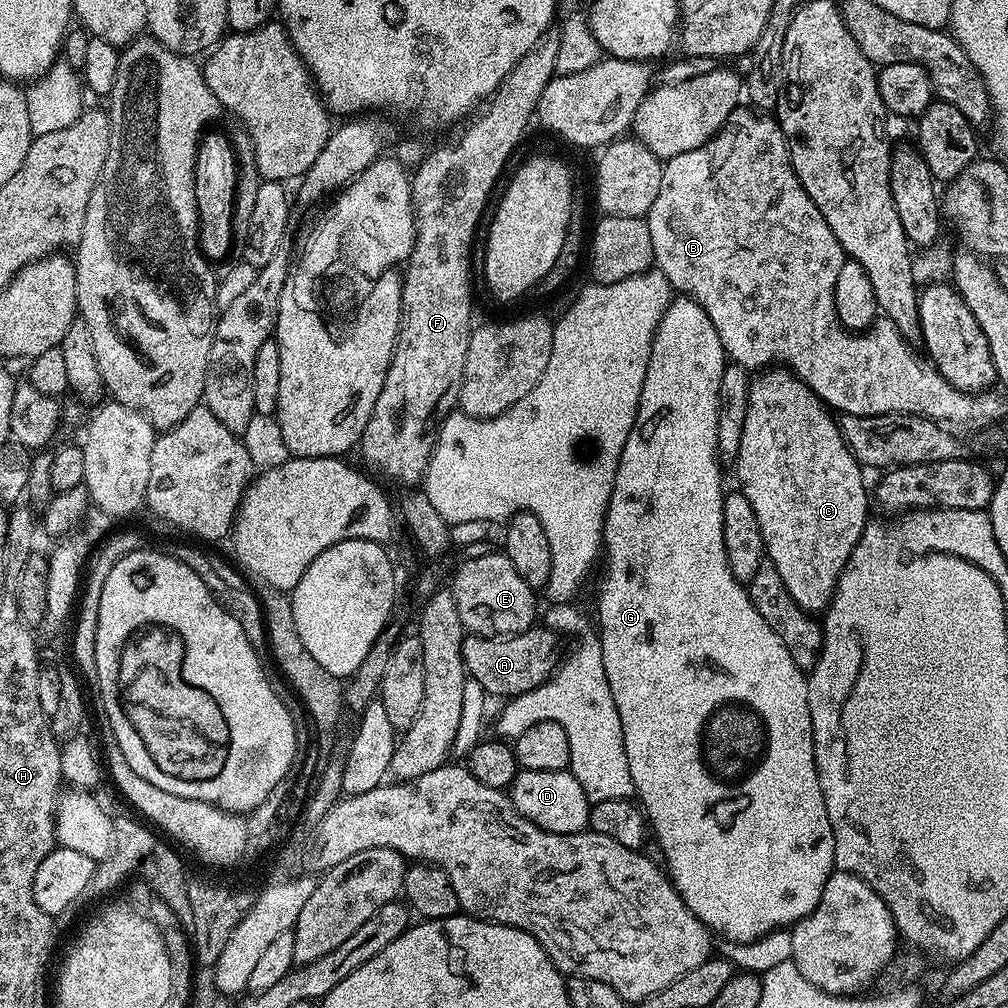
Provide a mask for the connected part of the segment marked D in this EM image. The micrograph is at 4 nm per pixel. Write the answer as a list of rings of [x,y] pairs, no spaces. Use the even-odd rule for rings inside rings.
[[[570,770],[517,771],[512,787],[507,789],[506,795],[518,814],[525,816],[531,824],[544,832],[573,836],[575,832],[582,832],[588,828],[588,815],[592,804],[586,790],[582,790],[582,782],[578,782],[578,778],[574,778]]]

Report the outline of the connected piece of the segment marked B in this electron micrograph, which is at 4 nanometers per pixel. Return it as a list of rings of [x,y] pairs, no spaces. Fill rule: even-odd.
[[[737,106],[726,118],[724,127],[702,146],[698,146],[698,150],[686,150],[686,154],[678,154],[667,160],[662,174],[662,187],[658,190],[658,198],[654,198],[654,206],[650,206],[646,219],[650,226],[650,246],[654,246],[655,267],[667,278],[668,283],[679,295],[689,296],[691,300],[698,302],[698,306],[702,306],[702,310],[706,310],[710,322],[714,322],[714,330],[718,330],[724,355],[730,358],[731,363],[739,364],[740,367],[749,370],[783,366],[787,371],[794,373],[806,386],[810,386],[810,390],[814,390],[816,397],[823,400],[829,409],[845,416],[850,414],[924,416],[927,420],[935,420],[937,424],[945,425],[952,430],[961,430],[960,428],[984,430],[1005,419],[1006,412],[1004,412],[1002,397],[995,396],[995,391],[992,390],[977,393],[963,392],[950,382],[946,382],[946,378],[942,378],[942,374],[936,371],[931,363],[923,359],[920,361],[908,349],[911,348],[909,341],[905,340],[904,335],[900,333],[898,326],[894,326],[890,317],[883,314],[877,315],[869,328],[857,333],[850,332],[840,325],[834,306],[834,282],[838,282],[838,270],[842,270],[846,257],[838,238],[834,238],[834,230],[826,226],[826,218],[818,214],[818,206],[814,206],[814,202],[810,202],[810,194],[802,190],[802,182],[798,182],[798,174],[794,174],[786,138],[771,115],[761,114],[748,106]]]

